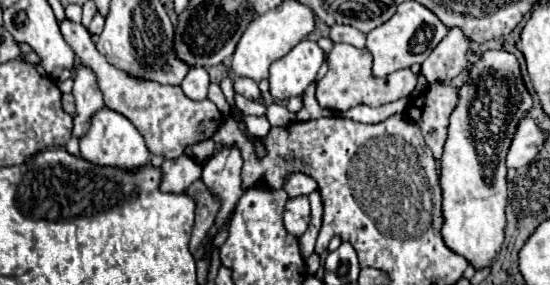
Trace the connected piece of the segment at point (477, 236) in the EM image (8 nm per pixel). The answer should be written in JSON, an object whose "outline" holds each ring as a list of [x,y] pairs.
{"outline":[[[498,52],[498,68],[492,68],[492,62],[484,64],[484,68],[470,68],[466,80],[470,88],[458,88],[458,104],[450,114],[444,152],[438,160],[442,164],[440,186],[444,198],[442,212],[446,216],[442,238],[452,252],[464,256],[474,268],[492,264],[500,252],[506,226],[504,208],[508,203],[506,154],[520,120],[534,106],[522,80],[518,58],[510,52],[506,56],[508,64],[502,64],[504,58]]]}

